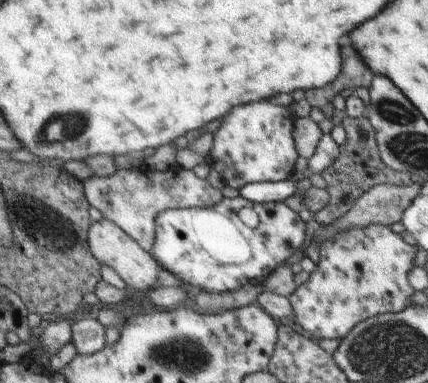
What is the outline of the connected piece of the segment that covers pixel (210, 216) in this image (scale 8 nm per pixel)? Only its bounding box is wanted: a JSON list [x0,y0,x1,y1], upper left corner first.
[152,198,305,292]

